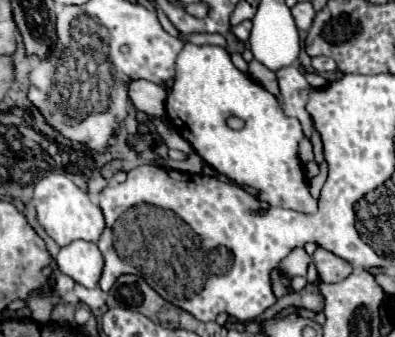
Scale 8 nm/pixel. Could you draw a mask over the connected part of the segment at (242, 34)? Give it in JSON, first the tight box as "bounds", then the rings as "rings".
{"bounds":[231,20,252,42],"rings":[[[244,20],[242,24],[231,28],[232,34],[234,34],[238,40],[242,40],[242,42],[246,42],[246,40],[250,38],[250,30],[252,30],[252,22],[250,22],[250,20]]]}

